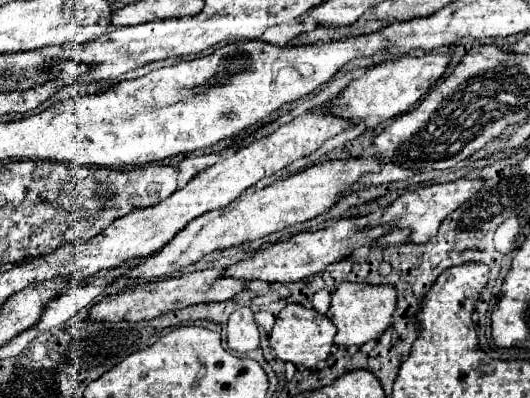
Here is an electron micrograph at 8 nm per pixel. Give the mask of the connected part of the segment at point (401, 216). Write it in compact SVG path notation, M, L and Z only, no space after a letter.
M458 178L454 182L446 182L446 184L430 184L430 186L422 186L414 192L406 192L402 194L400 198L396 198L384 212L382 216L382 222L390 222L394 220L398 228L410 228L412 230L412 236L408 238L410 242L426 242L430 240L436 232L438 232L438 226L440 222L450 214L454 212L462 202L466 202L468 198L472 198L478 188L484 186L484 180L482 178Z

